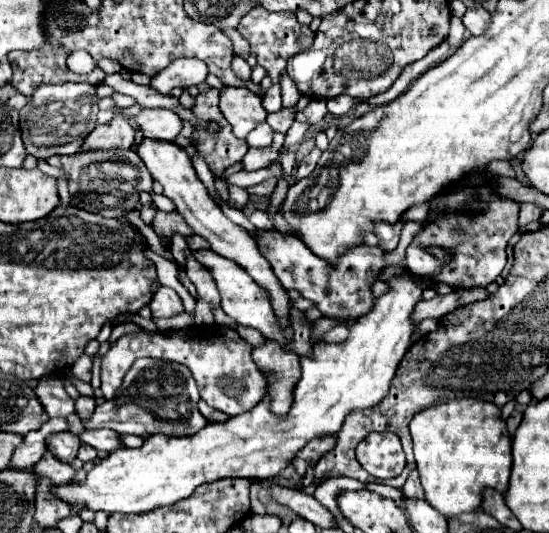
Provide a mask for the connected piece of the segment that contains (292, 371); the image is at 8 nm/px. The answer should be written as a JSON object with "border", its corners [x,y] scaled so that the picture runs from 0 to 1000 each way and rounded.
{"border":[[[485,640],[463,651],[463,677],[492,707],[488,737],[495,745],[495,771],[514,779],[528,767],[532,730],[546,707],[546,681],[536,662],[521,662],[514,647]]]}

